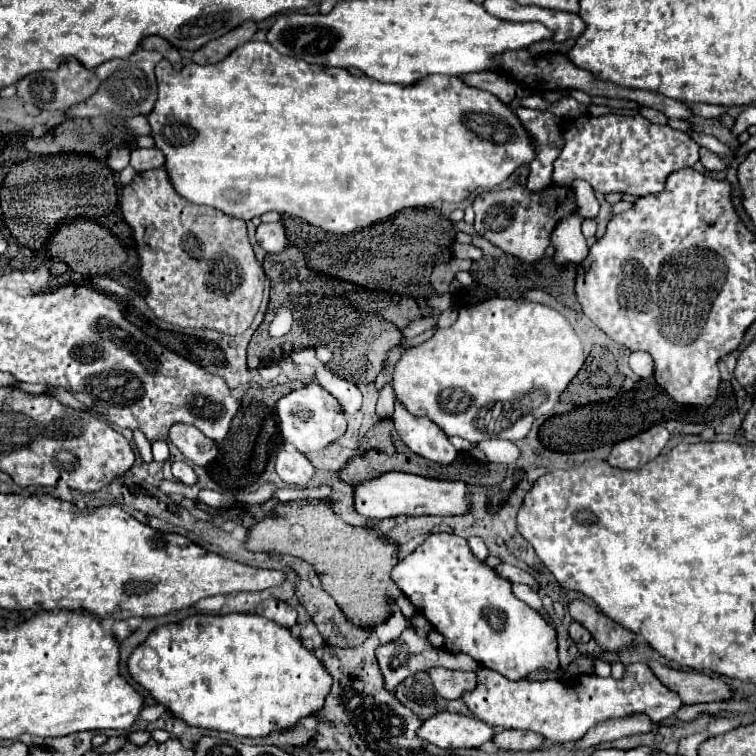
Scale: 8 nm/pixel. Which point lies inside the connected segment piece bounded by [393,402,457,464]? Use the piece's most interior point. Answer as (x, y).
(422, 436)

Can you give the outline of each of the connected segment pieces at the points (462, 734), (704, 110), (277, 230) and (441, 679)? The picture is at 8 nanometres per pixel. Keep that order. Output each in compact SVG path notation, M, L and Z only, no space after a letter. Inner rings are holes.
M439 712L423 720L417 736L439 746L439 748L479 748L483 742L493 738L495 730L473 718L463 714Z
M689 104L689 108L701 118L719 118L729 110L727 106L711 106L711 104Z
M273 222L273 224L259 224L257 226L257 242L261 244L261 248L265 252L277 252L283 250L283 246L287 246L287 238L285 238L285 228L281 222Z
M433 668L429 670L429 676L433 680L433 686L439 696L445 700L455 700L461 698L465 690L473 690L477 684L475 672L457 672L457 670L447 670L447 668Z

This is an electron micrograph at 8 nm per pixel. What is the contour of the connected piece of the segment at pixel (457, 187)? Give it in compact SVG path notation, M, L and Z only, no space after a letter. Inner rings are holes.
M253 40L237 46L225 60L217 64L199 66L191 62L183 66L179 72L175 72L175 70L165 70L165 60L161 60L155 66L155 72L157 72L157 102L151 114L147 116L147 122L151 126L149 136L153 138L155 148L159 148L165 154L165 168L171 186L181 198L193 204L205 204L223 210L229 216L237 216L241 220L251 220L253 216L261 216L265 212L277 210L281 214L303 218L305 222L323 228L325 232L351 234L355 230L371 226L377 220L385 220L403 208L431 206L433 202L443 202L443 200L463 202L477 188L487 188L487 190L495 188L497 184L507 180L515 168L527 164L529 158L533 158L533 142L529 142L529 134L525 134L525 128L515 118L515 114L491 92L471 88L463 84L457 76L429 74L427 78L421 78L413 86L393 86L393 84L377 82L369 76L353 76L341 68L319 68L307 64L305 60L281 56L267 42L253 42ZM471 112L479 114L479 134L471 132L465 126L465 116Z

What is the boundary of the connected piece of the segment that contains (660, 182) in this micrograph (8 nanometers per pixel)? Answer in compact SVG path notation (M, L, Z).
M585 114L563 128L565 146L555 162L553 182L571 186L575 178L587 180L595 192L623 192L635 198L659 194L665 190L667 176L675 170L689 168L699 160L697 142L681 130L659 126L637 116Z

